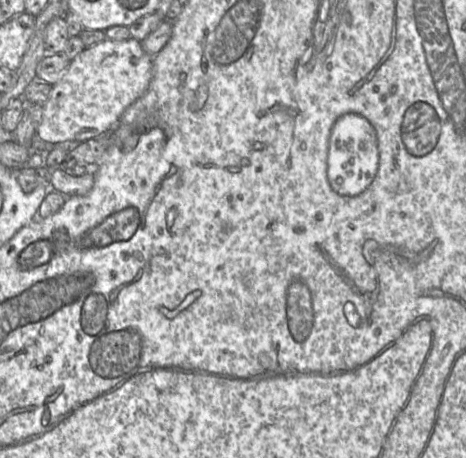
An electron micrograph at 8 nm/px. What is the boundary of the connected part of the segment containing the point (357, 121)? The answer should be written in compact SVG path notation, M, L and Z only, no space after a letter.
M346 114L333 125L328 143L327 178L339 195L359 195L365 192L378 171L379 151L375 128L357 114Z

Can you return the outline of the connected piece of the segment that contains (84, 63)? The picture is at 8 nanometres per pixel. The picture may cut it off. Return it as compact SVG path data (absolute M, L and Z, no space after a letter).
M130 37L126 40L110 40L94 44L81 51L69 63L68 68L52 85L51 92L43 105L42 121L36 135L42 140L58 143L76 140L85 142L100 134L109 134L117 126L125 109L147 90L152 77L153 56L147 54L141 42Z

